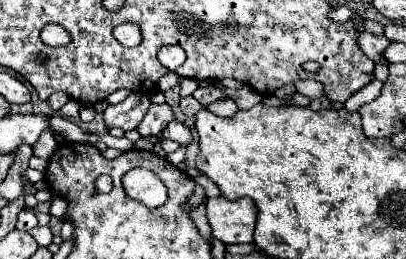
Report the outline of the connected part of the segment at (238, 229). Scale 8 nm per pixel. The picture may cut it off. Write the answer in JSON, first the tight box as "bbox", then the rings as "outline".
{"bbox":[206,197,256,243],"outline":[[[226,197],[206,199],[206,217],[214,237],[222,243],[252,243],[256,211],[250,197],[230,201]]]}

